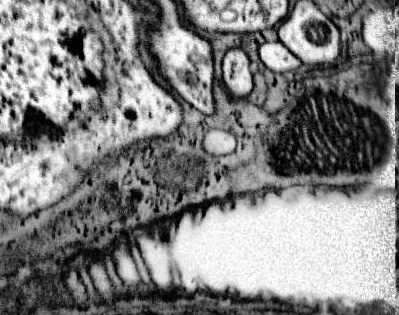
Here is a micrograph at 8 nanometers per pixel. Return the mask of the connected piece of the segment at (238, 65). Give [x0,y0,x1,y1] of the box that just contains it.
[222,49,252,97]

